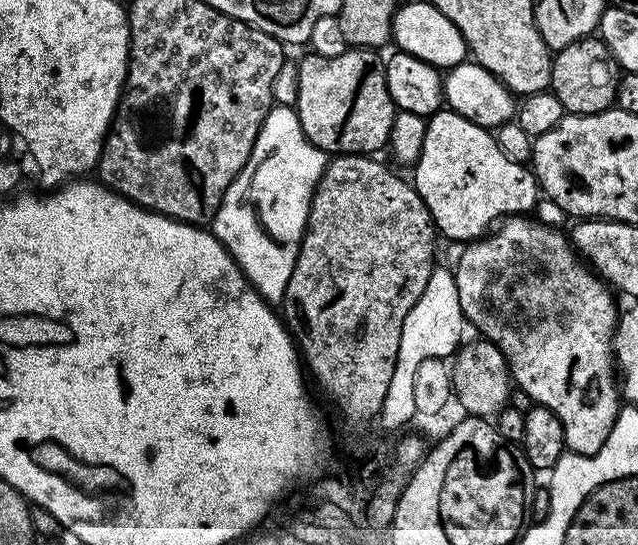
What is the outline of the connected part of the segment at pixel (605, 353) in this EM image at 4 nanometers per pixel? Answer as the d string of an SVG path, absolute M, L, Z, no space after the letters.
M510 217L501 224L495 235L487 234L473 241L467 242L458 259L458 267L453 268L456 289L459 291L460 309L467 324L475 323L478 326L479 336L485 337L489 342L502 351L506 358L506 366L510 369L510 378L515 384L522 386L522 391L537 406L552 409L556 417L560 417L560 425L564 425L566 446L575 455L595 455L604 445L608 433L612 433L612 425L618 420L620 410L620 387L616 382L616 360L612 350L614 341L614 328L620 318L619 308L614 308L614 299L611 288L583 260L576 254L574 247L568 242L567 236L561 235L554 227L545 227L542 223L533 223L530 217Z

